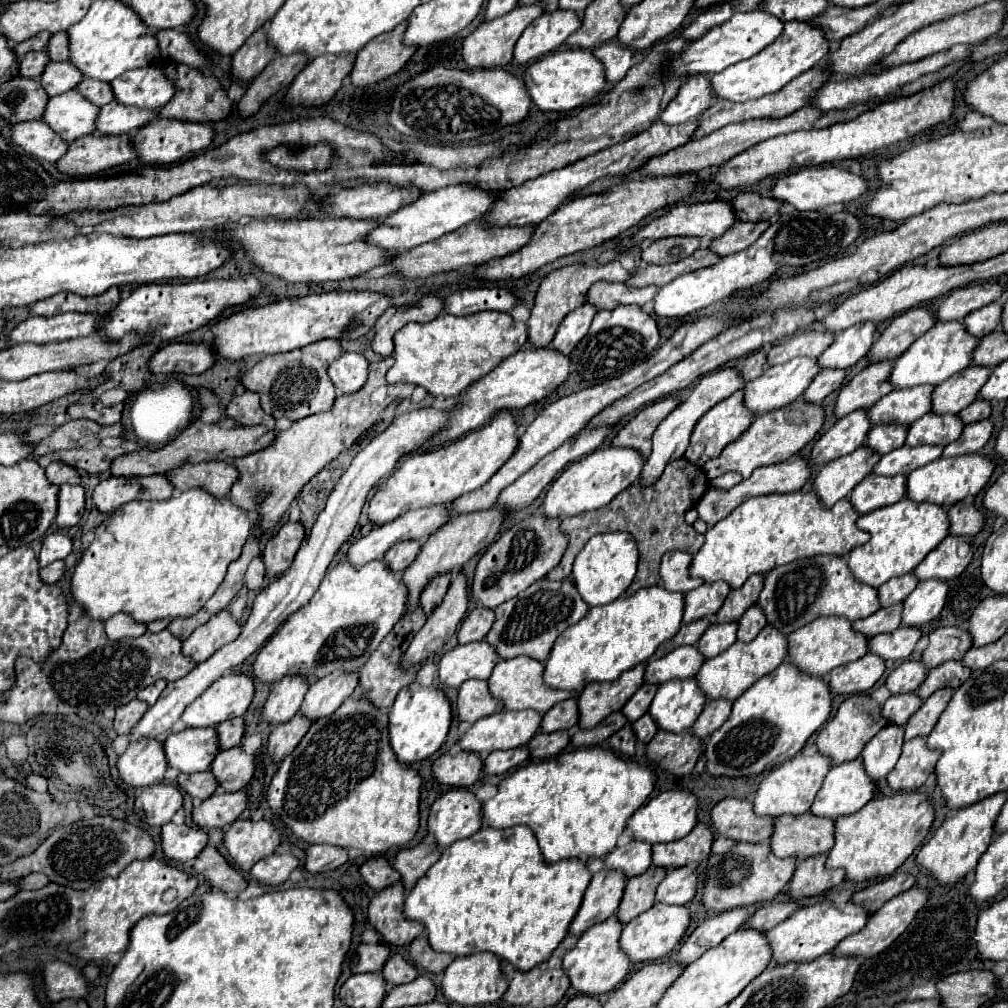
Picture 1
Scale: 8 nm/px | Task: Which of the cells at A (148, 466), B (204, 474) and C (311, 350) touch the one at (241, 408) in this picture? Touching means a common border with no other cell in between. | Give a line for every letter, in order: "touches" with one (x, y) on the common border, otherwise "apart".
A: touches (256, 425)
B: apart
C: touches (260, 402)

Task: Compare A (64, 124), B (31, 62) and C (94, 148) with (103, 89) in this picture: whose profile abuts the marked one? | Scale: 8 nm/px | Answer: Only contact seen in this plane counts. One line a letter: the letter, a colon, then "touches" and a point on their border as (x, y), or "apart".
A: touches (86, 99)
B: apart
C: apart

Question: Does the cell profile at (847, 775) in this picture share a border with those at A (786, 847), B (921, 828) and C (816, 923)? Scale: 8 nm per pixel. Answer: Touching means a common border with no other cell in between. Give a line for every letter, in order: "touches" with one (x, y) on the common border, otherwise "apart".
A: touches (820, 817)
B: touches (854, 811)
C: apart

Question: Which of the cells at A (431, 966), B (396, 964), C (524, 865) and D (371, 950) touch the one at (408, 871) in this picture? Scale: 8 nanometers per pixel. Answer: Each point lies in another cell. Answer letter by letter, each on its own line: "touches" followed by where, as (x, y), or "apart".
A: apart
B: apart
C: touches (425, 872)
D: apart

